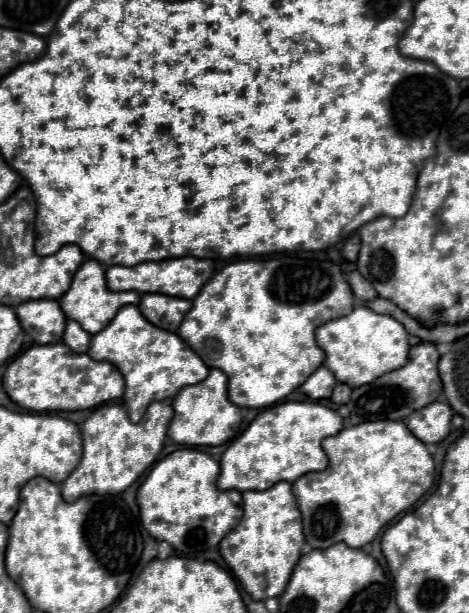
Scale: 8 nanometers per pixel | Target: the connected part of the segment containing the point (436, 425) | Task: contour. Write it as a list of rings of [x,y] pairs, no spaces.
[[[436,400],[432,404],[412,412],[406,420],[406,426],[418,440],[422,440],[426,444],[436,444],[448,436],[450,418],[452,418],[452,408],[446,402]]]

